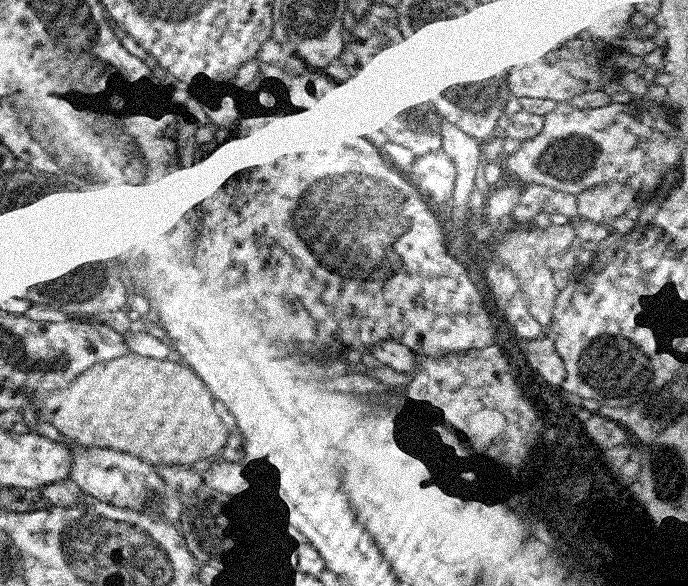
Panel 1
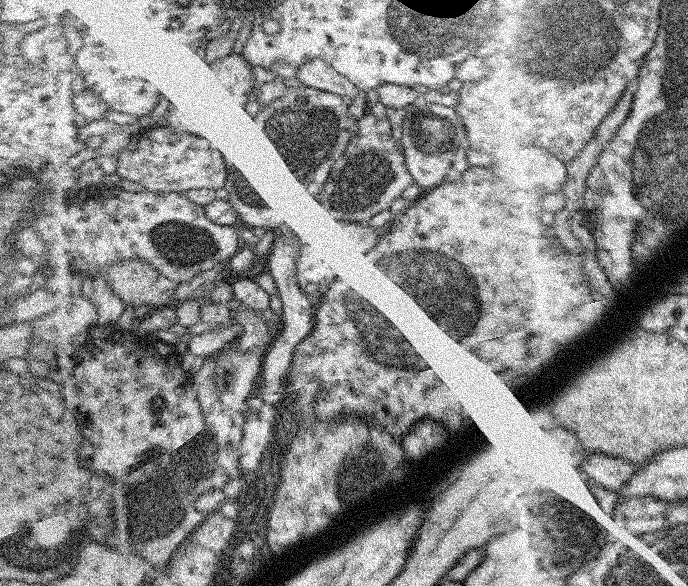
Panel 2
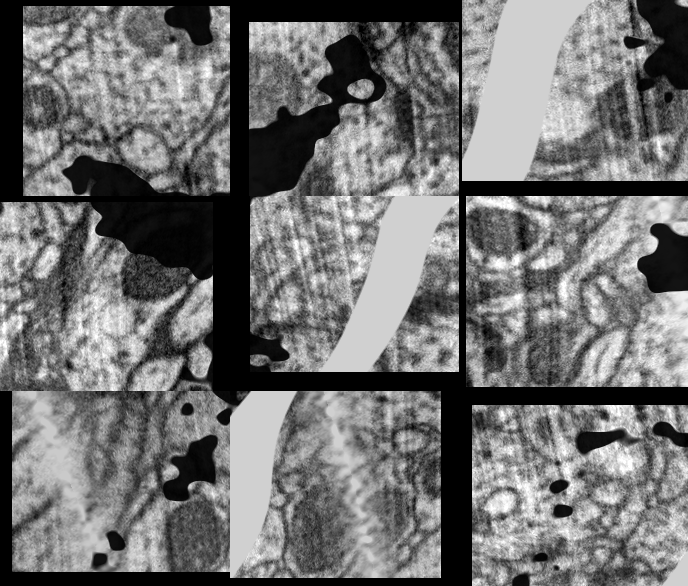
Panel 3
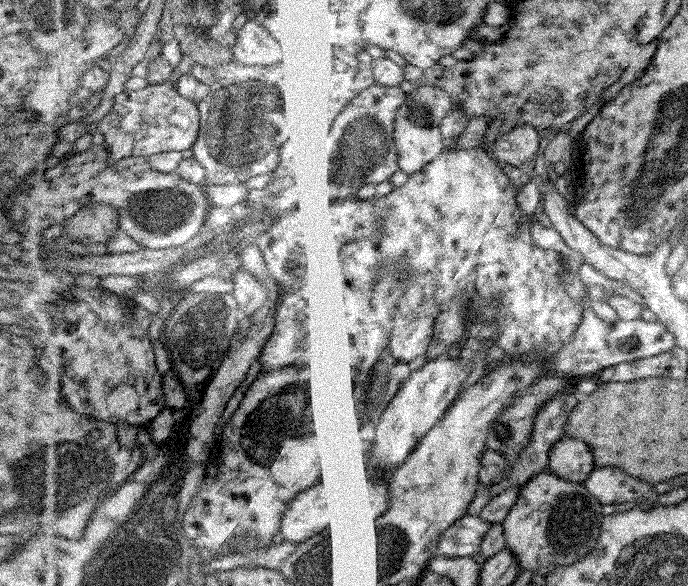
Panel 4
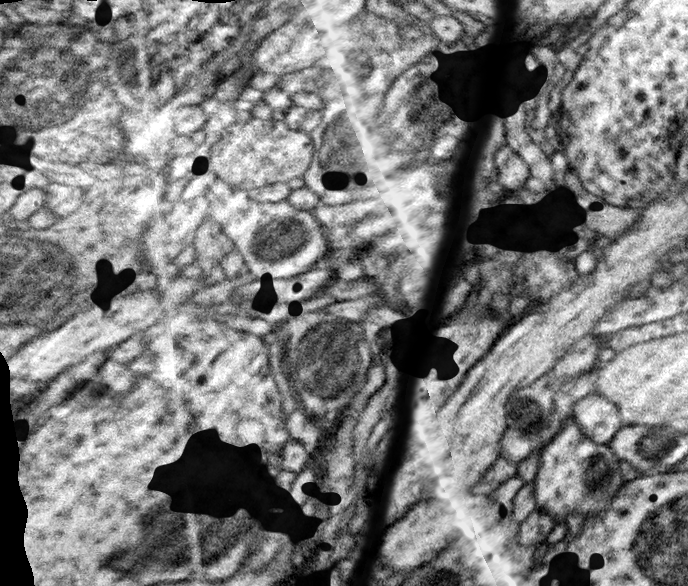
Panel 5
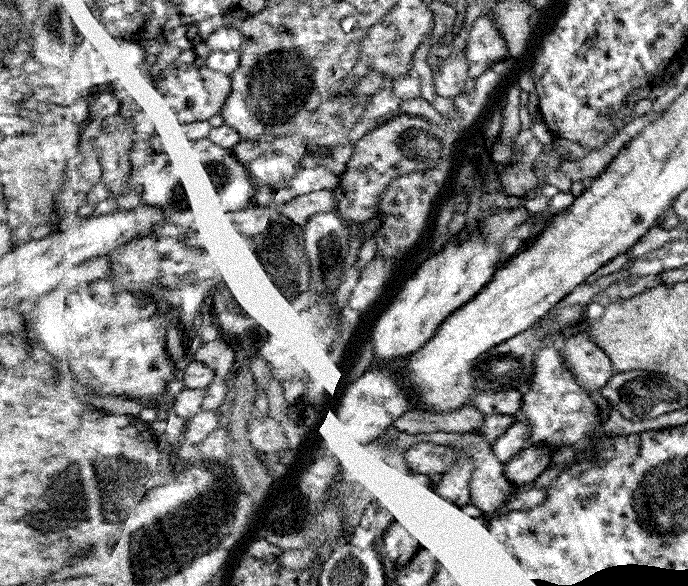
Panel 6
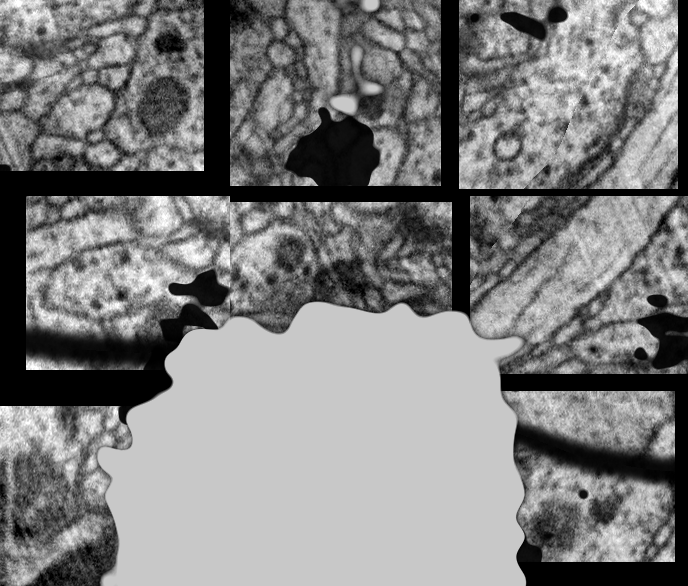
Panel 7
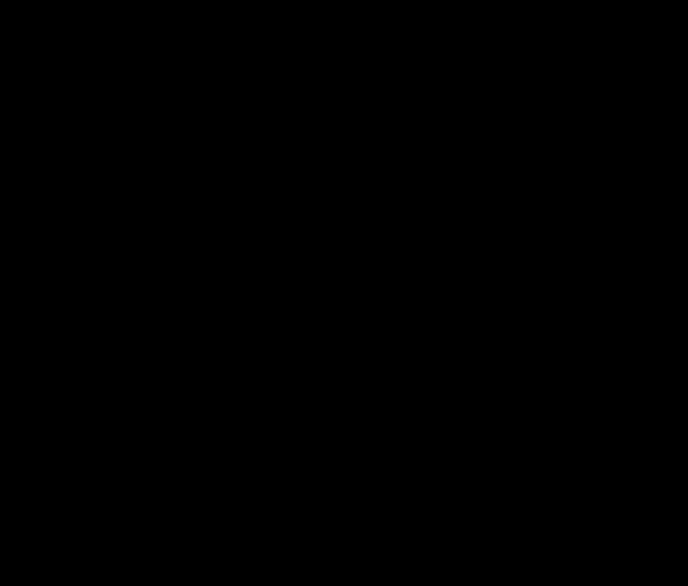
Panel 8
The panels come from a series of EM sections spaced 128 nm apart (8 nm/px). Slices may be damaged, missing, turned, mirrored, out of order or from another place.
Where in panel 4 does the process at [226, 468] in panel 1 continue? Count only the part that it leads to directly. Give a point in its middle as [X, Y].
[571, 458]

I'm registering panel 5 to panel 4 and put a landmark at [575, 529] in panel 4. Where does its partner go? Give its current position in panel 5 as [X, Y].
[604, 493]

